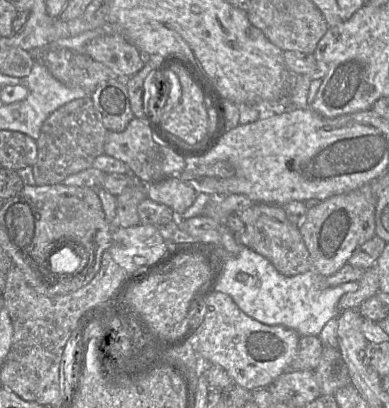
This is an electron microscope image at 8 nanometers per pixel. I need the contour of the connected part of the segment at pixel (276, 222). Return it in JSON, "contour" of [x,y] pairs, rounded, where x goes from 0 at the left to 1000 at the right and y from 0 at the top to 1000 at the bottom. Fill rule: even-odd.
{"contour":[[[656,498],[609,527],[630,549],[627,569],[609,581],[612,593],[679,627],[725,674],[756,676],[805,662],[769,556],[738,534],[728,505]]]}

